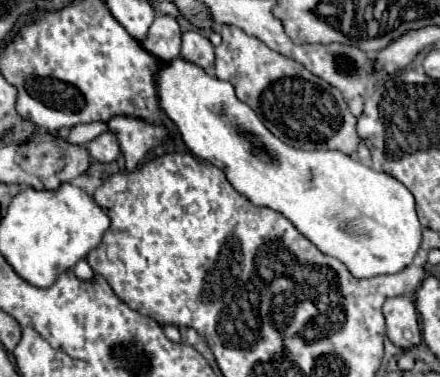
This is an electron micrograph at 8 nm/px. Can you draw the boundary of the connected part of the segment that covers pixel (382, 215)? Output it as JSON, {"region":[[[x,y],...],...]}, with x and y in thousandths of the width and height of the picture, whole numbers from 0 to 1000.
{"region":[[[418,154],[386,159],[359,196],[364,286],[405,340],[432,403],[514,456],[527,493],[582,546],[609,546],[645,568],[732,674],[768,684],[805,737],[900,727],[936,700],[959,637],[959,599],[945,573],[941,520],[900,472],[855,456],[841,440],[764,398],[677,398],[650,387],[591,324],[582,297],[545,271],[523,218],[473,202],[455,175]]]}

